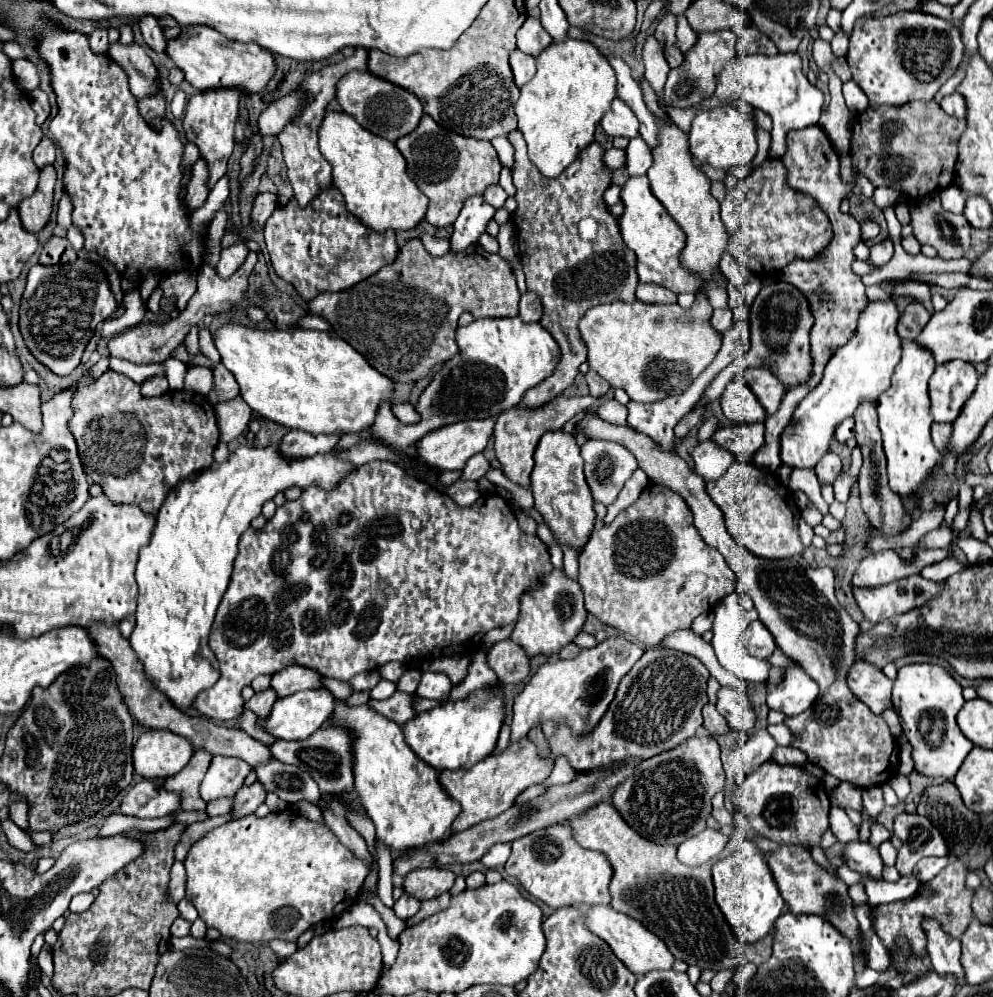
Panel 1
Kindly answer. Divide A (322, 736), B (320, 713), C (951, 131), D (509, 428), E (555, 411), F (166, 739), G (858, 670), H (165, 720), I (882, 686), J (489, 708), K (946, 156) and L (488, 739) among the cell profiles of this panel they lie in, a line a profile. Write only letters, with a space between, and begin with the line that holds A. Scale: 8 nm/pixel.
A
B
C K
D E
F
G I
H
J L

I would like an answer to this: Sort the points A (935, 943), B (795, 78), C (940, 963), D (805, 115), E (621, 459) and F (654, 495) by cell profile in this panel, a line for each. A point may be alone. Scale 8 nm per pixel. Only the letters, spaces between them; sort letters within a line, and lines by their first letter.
A C
B D
E
F

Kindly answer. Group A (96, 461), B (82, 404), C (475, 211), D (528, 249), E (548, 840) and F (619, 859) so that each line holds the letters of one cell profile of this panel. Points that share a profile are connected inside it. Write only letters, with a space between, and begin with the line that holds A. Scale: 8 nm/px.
A B
C
D
E
F

